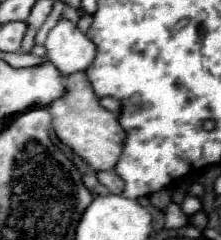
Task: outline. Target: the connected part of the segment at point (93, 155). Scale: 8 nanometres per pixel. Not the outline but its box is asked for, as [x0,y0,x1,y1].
[49,72,125,172]

